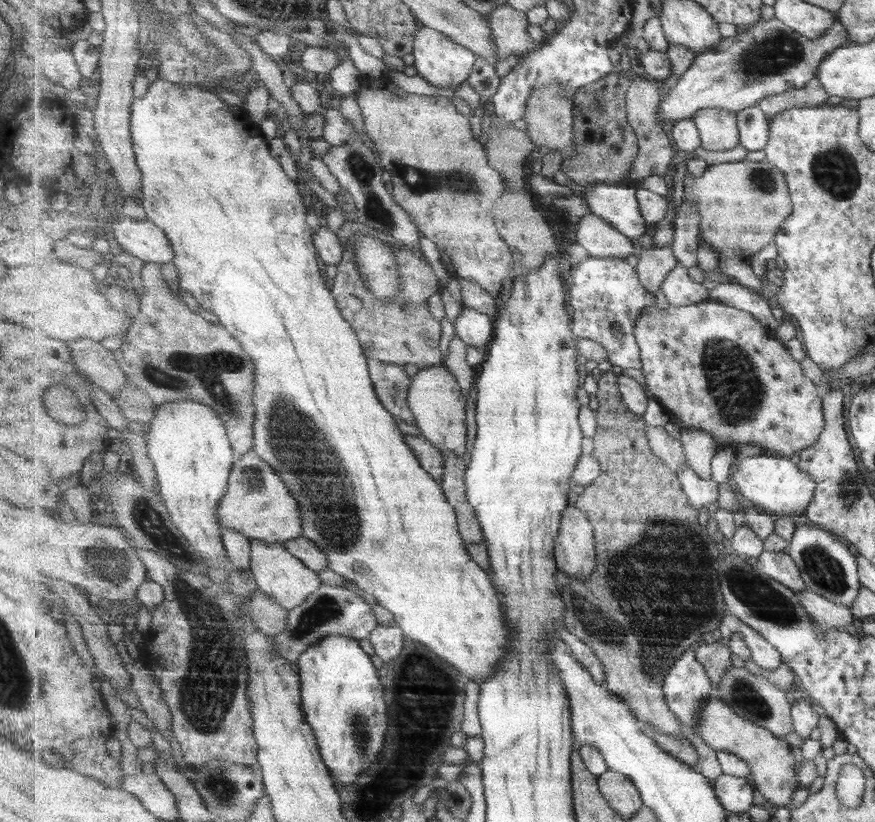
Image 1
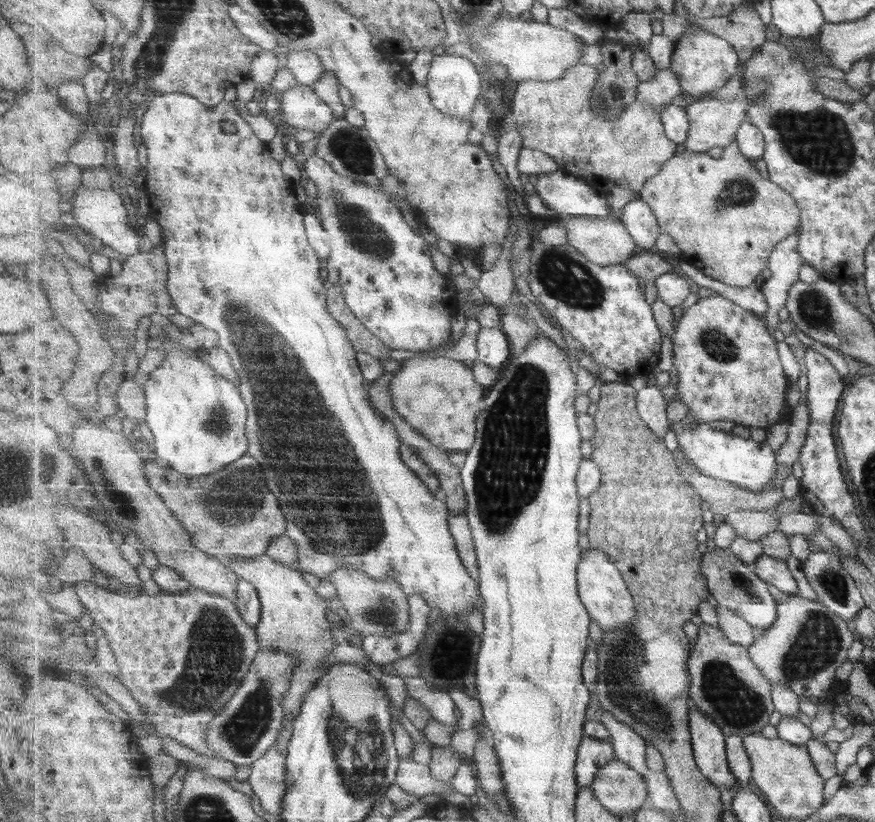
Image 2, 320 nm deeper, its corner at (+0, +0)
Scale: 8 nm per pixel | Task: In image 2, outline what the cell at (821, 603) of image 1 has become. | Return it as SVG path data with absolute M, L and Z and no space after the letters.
M799 595L786 596L778 603L778 619L748 648L753 663L761 669L771 685L787 684L799 696L811 690L813 700L829 694L835 668L845 660L845 652L853 642L841 617L820 601Z

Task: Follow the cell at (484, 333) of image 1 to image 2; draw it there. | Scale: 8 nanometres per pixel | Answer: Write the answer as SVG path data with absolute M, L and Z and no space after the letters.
M482 327L478 338L478 360L502 372L512 358L510 340L505 331Z

